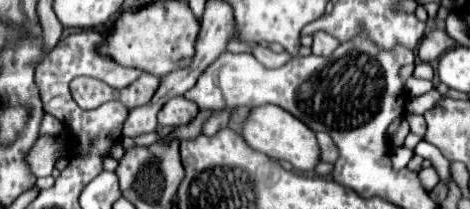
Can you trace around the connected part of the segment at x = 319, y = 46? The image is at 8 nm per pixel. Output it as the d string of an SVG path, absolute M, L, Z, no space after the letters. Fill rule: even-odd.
M315 32L313 54L317 54L317 56L331 56L337 46L339 46L339 40L329 36L327 32Z

